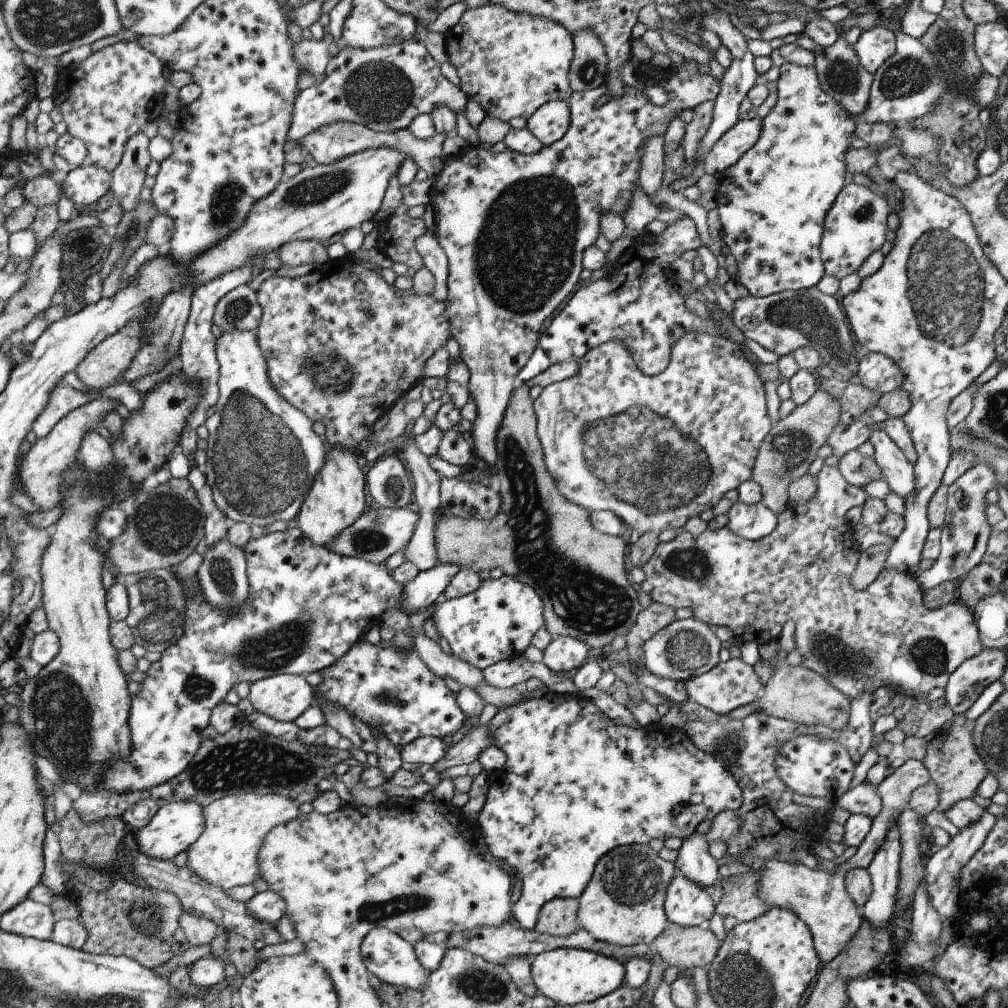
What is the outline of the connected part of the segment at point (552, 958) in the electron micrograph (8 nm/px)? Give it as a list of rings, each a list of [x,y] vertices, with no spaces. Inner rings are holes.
[[[560,947],[536,955],[531,961],[532,978],[534,979],[538,994],[551,998],[552,1002],[561,1005],[574,1006],[580,1003],[589,1003],[600,997],[609,995],[623,985],[625,979],[625,966],[615,958],[607,957],[584,949],[569,949]]]

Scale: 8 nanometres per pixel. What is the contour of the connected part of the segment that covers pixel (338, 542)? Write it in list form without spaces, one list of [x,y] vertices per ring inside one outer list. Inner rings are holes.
[[[413,506],[370,509],[364,511],[350,526],[341,530],[337,537],[329,542],[327,548],[345,557],[364,558],[368,562],[378,564],[407,546],[418,520],[419,515]]]

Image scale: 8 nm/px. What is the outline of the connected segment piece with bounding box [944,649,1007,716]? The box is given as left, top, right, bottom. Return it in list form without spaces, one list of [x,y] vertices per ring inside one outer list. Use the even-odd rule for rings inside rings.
[[[984,649],[979,655],[964,661],[945,686],[944,698],[955,716],[964,714],[986,686],[1001,678],[1006,668],[1005,650]]]

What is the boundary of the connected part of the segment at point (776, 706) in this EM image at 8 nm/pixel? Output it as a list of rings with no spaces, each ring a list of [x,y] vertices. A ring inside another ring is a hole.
[[[779,661],[771,679],[763,688],[759,708],[770,716],[786,719],[805,727],[828,728],[841,731],[846,728],[849,721],[851,701],[837,688],[828,684],[813,670],[805,669],[802,665],[789,666],[784,661]]]

